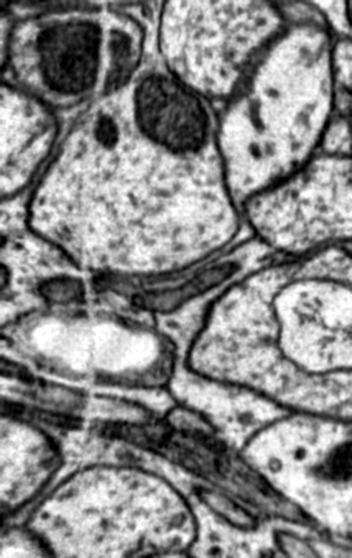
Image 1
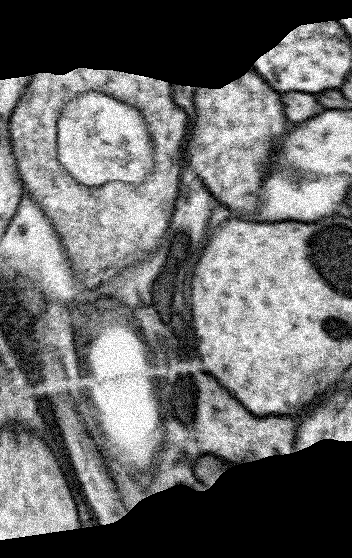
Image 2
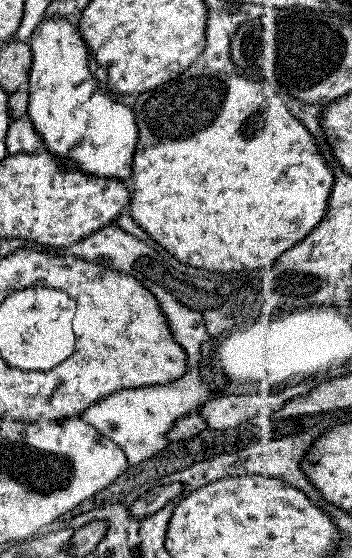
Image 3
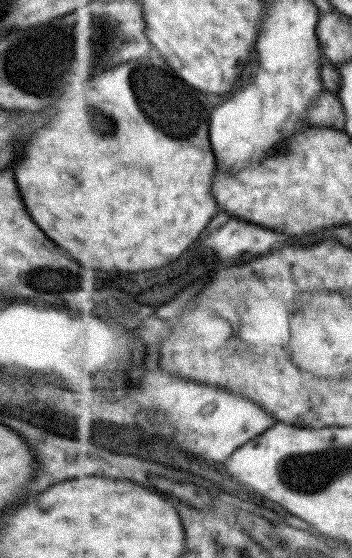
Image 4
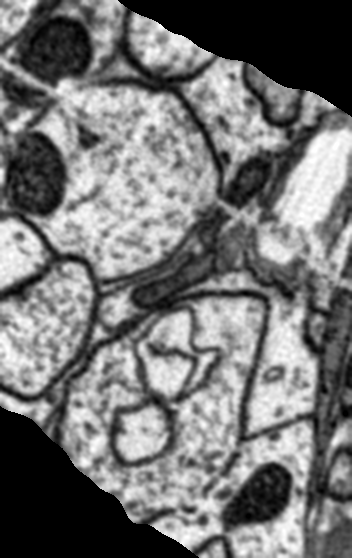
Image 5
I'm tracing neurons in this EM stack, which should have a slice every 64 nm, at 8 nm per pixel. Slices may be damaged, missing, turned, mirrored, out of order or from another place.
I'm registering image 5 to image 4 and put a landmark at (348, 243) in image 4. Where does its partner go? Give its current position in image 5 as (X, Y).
(59, 401)

